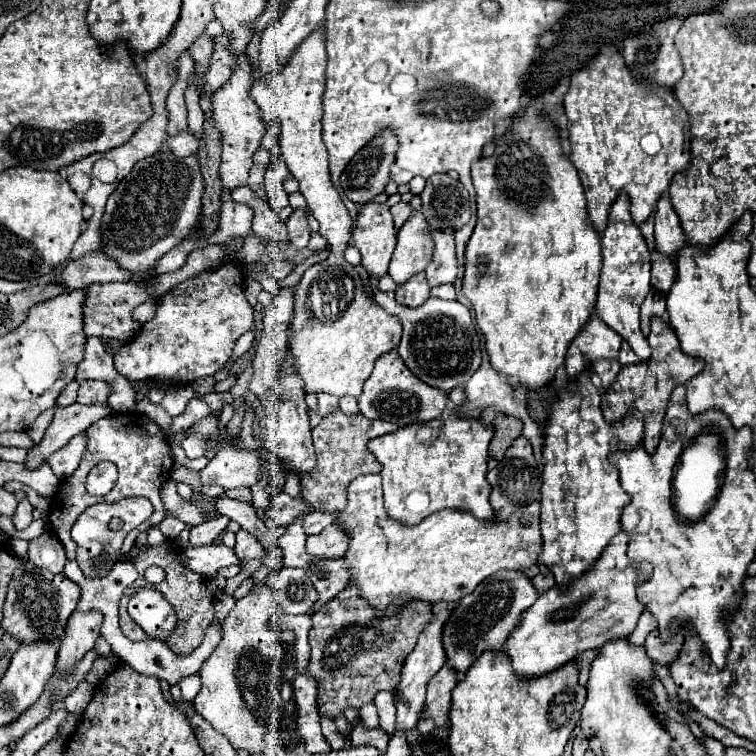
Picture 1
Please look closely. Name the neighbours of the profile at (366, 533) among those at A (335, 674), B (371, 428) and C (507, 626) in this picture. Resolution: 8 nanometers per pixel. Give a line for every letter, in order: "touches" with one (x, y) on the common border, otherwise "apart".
A: touches (391, 602)
B: touches (349, 484)
C: touches (488, 577)

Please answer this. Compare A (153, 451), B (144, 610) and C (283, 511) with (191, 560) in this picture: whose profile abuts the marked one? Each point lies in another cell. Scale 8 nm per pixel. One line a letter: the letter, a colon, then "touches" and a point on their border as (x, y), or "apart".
A: apart
B: apart
C: apart

